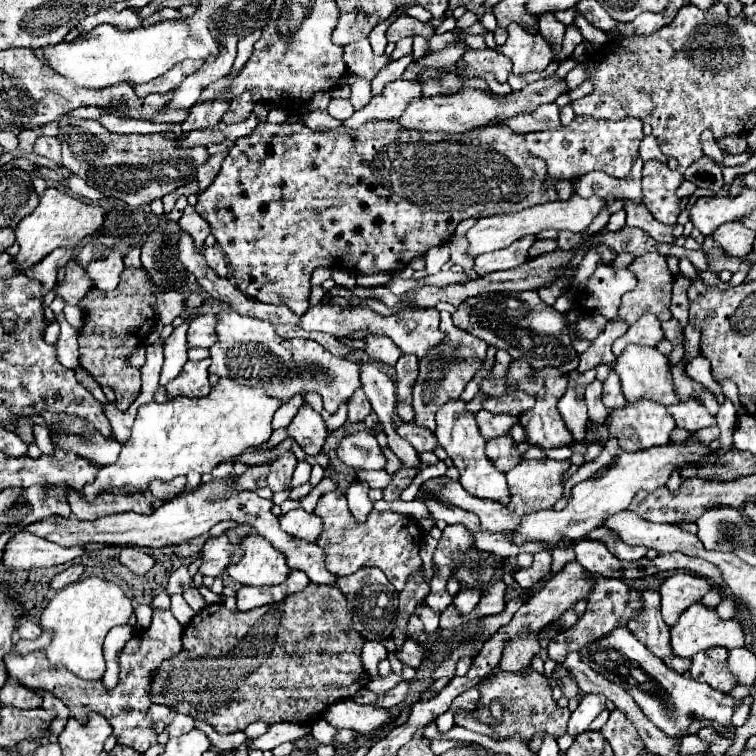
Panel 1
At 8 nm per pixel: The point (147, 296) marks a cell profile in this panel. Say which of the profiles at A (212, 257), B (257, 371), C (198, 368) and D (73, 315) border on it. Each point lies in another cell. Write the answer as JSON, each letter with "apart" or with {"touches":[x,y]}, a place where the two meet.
{"A":"apart","B":"apart","C":"apart","D":{"touches":[83,316]}}

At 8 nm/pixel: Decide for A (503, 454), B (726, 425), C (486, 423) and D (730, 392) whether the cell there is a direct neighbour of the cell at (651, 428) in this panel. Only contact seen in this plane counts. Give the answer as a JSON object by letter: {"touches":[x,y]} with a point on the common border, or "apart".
{"A":"apart","B":"apart","C":"apart","D":"apart"}

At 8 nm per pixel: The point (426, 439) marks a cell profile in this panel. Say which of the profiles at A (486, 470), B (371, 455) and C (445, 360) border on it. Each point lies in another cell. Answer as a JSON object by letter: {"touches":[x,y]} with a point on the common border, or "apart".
{"A":{"touches":[435,437]},"B":"apart","C":{"touches":[422,425]}}

